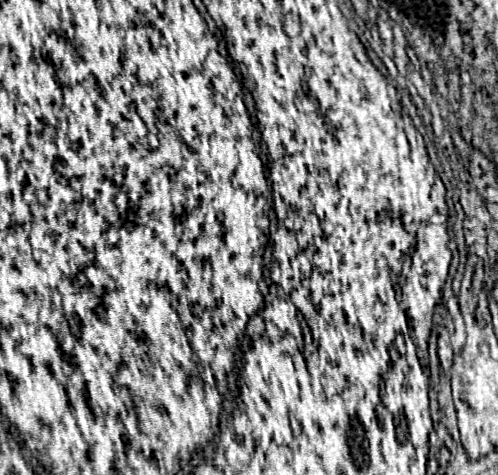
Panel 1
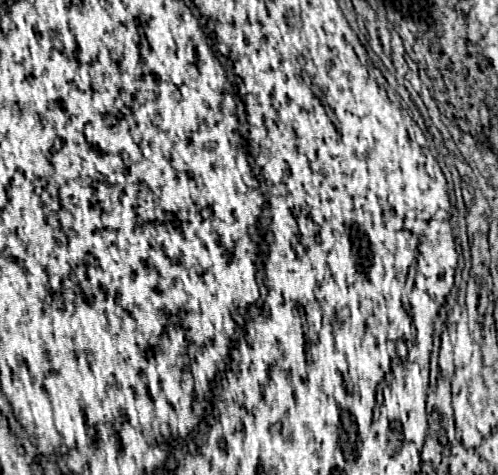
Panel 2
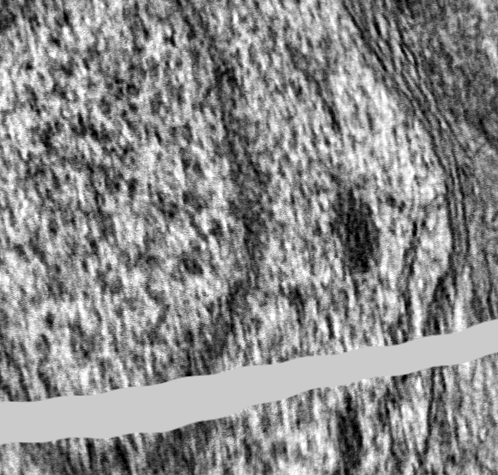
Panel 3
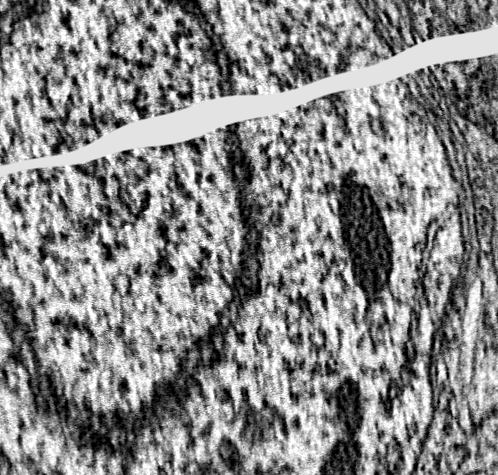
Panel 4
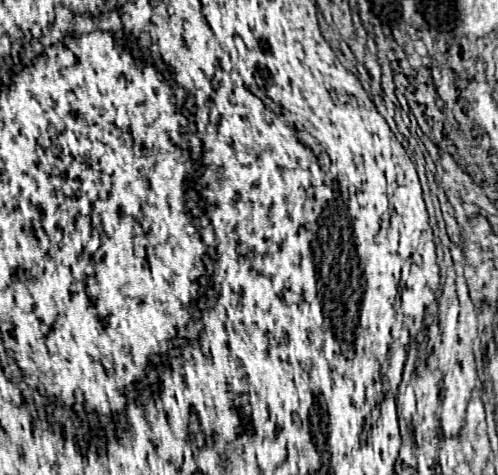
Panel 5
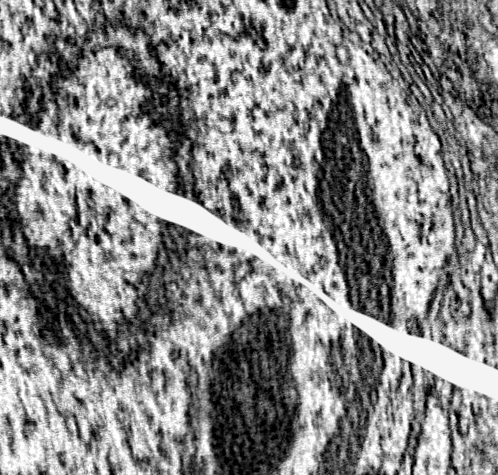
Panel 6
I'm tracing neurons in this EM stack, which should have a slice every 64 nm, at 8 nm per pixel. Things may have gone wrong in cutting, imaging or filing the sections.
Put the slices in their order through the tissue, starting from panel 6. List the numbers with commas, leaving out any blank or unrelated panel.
6, 5, 4, 3, 2, 1

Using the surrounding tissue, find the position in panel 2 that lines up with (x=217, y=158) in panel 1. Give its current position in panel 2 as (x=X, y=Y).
(x=211, y=164)

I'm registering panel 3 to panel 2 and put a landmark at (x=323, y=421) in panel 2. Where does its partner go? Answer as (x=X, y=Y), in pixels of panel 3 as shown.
(x=326, y=436)

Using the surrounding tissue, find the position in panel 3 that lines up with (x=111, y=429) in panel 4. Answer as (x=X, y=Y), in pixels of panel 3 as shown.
(x=113, y=466)

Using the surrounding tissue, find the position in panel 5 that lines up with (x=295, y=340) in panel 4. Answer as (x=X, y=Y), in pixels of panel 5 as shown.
(x=265, y=370)

